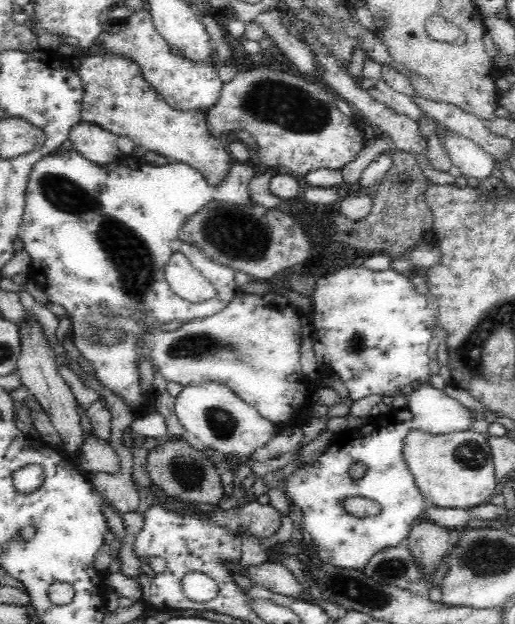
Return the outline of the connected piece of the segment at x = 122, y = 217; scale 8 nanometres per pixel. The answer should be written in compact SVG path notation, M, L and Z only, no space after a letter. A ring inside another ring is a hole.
M70 149L65 153L53 153L45 156L41 162L35 164L33 168L33 173L28 176L28 184L26 186L26 201L24 206L24 215L22 216L21 224L19 224L18 236L21 238L24 244L24 249L29 253L30 256L30 270L29 278L31 282L41 286L43 291L49 296L49 300L52 304L57 304L61 306L69 316L65 319L65 324L71 327L73 331L73 343L75 348L79 351L79 356L84 358L90 363L91 370L95 373L95 376L105 388L108 388L118 396L127 408L135 413L135 418L143 416L143 413L137 412L148 412L149 409L155 408L156 395L155 390L149 388L148 390L142 391L141 388L141 378L139 376L139 371L136 370L136 350L134 350L134 344L140 335L138 330L147 323L161 323L169 324L170 322L176 321L180 324L187 324L189 321L194 321L197 319L204 319L208 316L213 316L215 313L221 312L221 309L225 309L231 300L234 300L237 294L241 293L240 288L237 283L233 280L233 269L229 269L221 263L215 263L213 259L209 259L209 256L205 256L201 248L195 247L191 243L187 243L185 240L181 240L178 236L181 226L187 220L187 216L192 216L195 212L198 212L201 208L204 208L211 200L218 200L221 203L228 204L250 204L251 199L249 199L249 193L247 193L247 186L251 179L256 175L255 170L250 166L245 166L242 163L232 164L230 172L227 173L224 180L221 180L219 184L209 184L204 179L201 173L193 167L189 167L189 164L184 164L181 162L171 162L167 166L151 166L147 162L139 162L139 158L135 156L130 156L125 158L125 162L119 162L119 166L113 172L107 172L106 166L99 166L97 164L91 163L91 161L86 160L79 152L75 149ZM175 252L182 252L190 260L190 263L214 286L216 294L213 298L205 301L191 302L184 300L179 295L174 293L171 288L169 288L168 280L165 276L165 266L169 263L169 258ZM96 326L108 326L108 328L122 328L126 331L126 339L121 340L119 344L115 344L113 347L97 347L97 345L89 345L89 332Z

